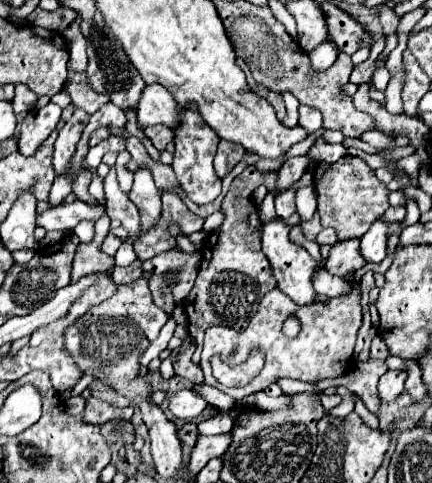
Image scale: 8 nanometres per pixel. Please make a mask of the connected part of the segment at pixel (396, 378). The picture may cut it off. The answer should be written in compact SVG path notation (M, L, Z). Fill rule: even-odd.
M386 371L378 383L380 399L382 401L394 401L404 391L404 381L406 381L404 371Z

